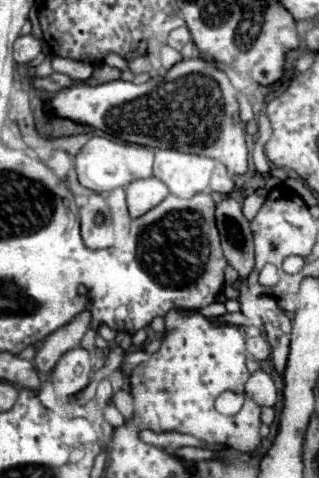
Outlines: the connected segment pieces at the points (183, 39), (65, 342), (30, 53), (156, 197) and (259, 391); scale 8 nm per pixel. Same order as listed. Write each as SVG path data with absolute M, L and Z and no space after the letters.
M180 26L180 28L172 30L170 36L168 36L168 44L170 44L174 50L182 50L182 46L184 46L186 42L190 42L190 32L188 32L186 26Z
M84 310L72 322L52 332L52 336L48 336L36 352L36 358L34 358L36 368L40 372L50 372L64 352L72 350L74 346L80 346L82 336L90 328L90 320L92 320L90 310Z
M20 36L14 44L14 60L18 64L28 64L42 52L42 40L34 36Z
M154 176L144 180L134 180L132 184L126 186L126 202L128 202L130 218L136 220L144 216L148 210L160 204L166 196L168 196L168 188Z
M258 370L248 378L244 394L250 400L254 400L258 406L274 406L276 404L276 396L278 396L274 380L264 370Z

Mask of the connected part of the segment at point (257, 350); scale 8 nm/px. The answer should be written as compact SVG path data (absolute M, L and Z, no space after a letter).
M264 336L258 338L246 338L246 350L254 360L266 360L270 356L270 344Z

